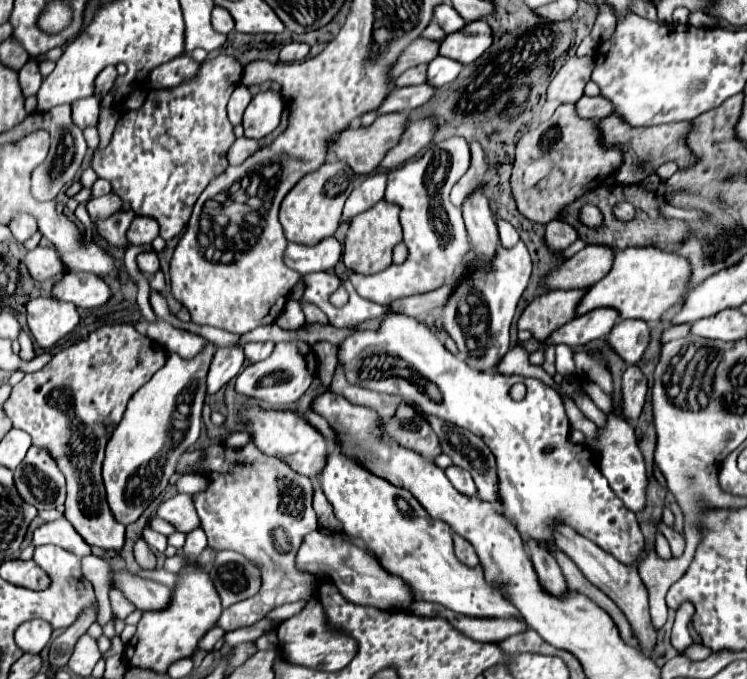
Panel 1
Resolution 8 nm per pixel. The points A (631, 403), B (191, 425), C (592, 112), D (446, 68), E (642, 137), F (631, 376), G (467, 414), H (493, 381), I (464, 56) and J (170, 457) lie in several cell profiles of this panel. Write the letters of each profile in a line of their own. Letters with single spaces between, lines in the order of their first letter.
A F
B J
C
D
E
G H
I

